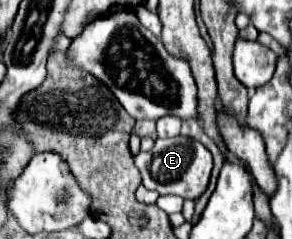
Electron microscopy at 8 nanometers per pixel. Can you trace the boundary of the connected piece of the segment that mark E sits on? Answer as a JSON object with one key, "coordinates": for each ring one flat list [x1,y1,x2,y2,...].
{"coordinates":[[177,136,177,138,165,138,157,140,151,152,139,152,135,156,135,164,143,176,143,186,149,190,157,190,159,194,177,194,181,198,197,200,211,178,213,158,211,152,197,140]]}

